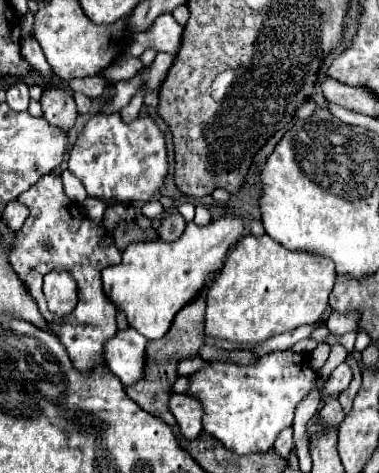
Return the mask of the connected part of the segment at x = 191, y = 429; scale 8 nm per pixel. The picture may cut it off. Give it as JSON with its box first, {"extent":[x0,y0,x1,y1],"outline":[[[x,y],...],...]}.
{"extent":[170,393,204,439],"outline":[[[178,393],[170,399],[170,411],[174,413],[184,437],[194,439],[202,431],[204,407],[202,407],[200,399],[194,399],[186,393]]]}

